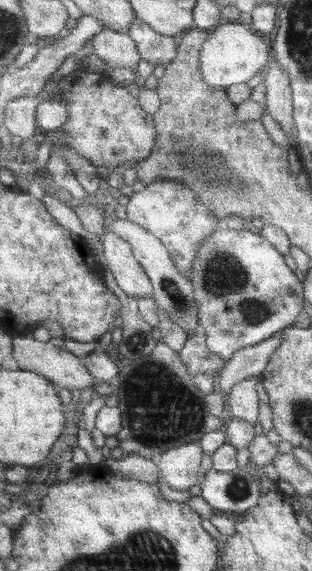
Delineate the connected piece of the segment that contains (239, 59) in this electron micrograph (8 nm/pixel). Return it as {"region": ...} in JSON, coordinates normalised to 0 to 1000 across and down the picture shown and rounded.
{"region":[[[728,39],[673,56],[644,91],[641,123],[651,138],[692,154],[731,154],[753,147],[801,144],[821,130],[849,130],[865,110],[865,81],[821,63],[801,46],[776,39]]]}

